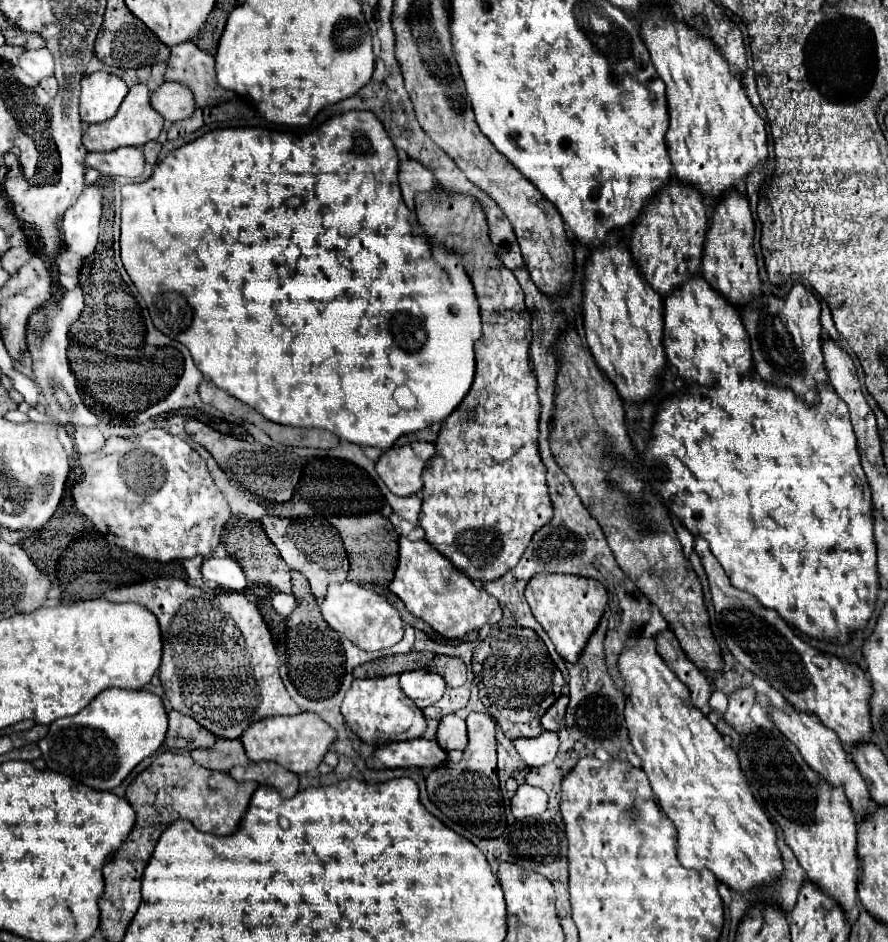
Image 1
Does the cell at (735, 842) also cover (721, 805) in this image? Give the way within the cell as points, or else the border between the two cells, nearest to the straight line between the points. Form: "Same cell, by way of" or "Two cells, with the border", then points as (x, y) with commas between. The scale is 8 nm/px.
Same cell, by way of (727, 823)

